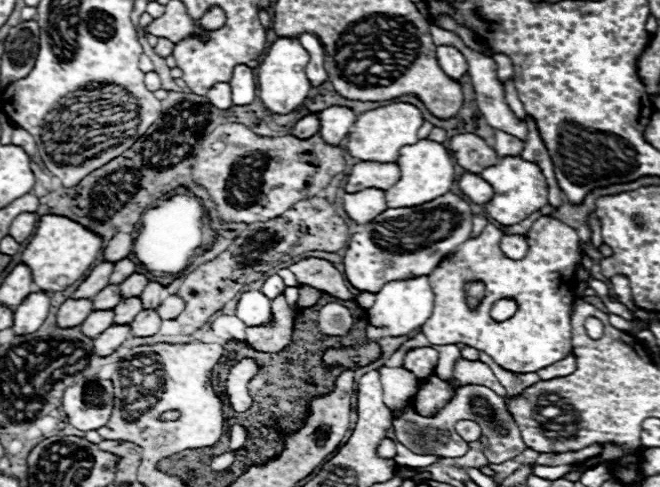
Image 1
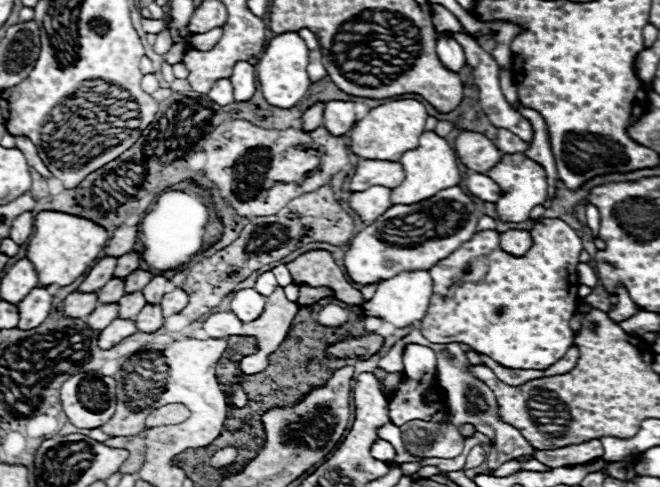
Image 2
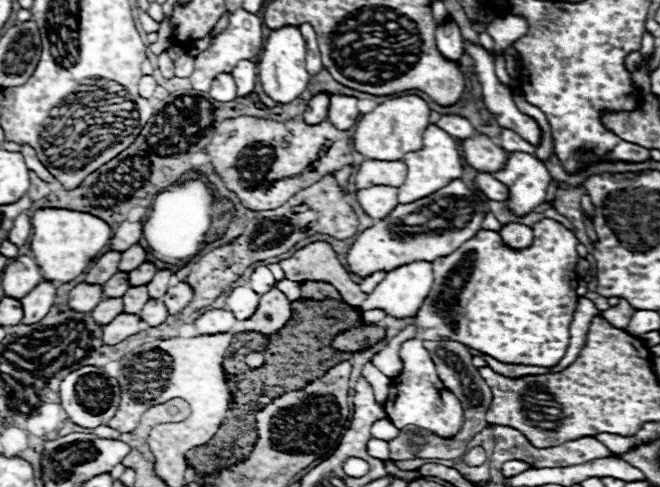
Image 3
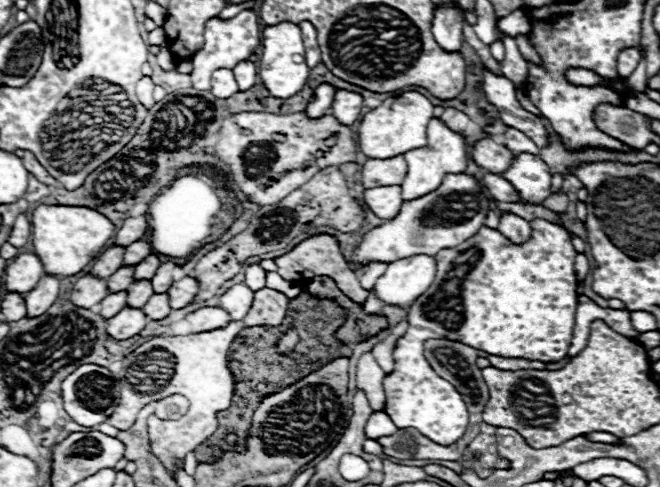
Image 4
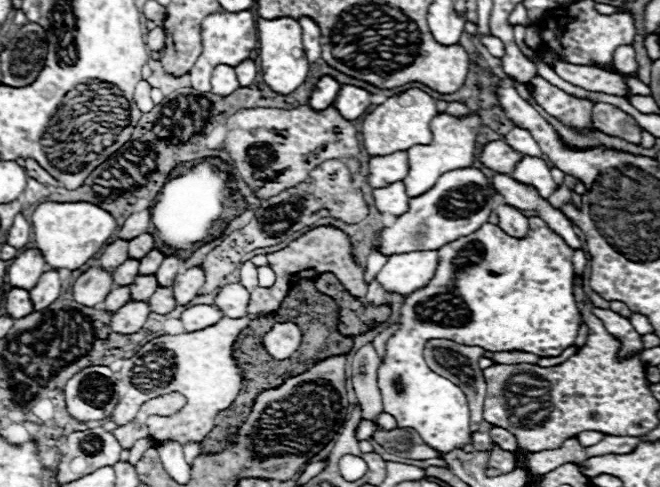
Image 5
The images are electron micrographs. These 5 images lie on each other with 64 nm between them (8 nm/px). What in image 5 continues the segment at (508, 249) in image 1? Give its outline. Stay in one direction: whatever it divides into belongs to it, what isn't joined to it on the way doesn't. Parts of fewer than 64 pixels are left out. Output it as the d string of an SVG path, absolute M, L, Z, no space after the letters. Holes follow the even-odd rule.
M498 204L496 208L496 214L500 218L498 226L508 232L510 236L516 236L516 238L524 238L526 232L528 232L528 218L514 206L510 204Z

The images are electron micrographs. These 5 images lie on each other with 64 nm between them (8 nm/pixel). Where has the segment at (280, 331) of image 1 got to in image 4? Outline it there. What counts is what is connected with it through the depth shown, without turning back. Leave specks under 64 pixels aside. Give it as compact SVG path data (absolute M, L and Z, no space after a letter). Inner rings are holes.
M270 288L254 292L254 302L248 316L242 320L244 326L280 326L288 308L286 294Z

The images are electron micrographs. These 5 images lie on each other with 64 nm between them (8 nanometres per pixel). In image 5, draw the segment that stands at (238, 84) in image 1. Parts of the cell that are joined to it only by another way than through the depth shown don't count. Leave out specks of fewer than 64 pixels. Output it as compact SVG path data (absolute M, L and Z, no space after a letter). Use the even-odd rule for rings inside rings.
M244 60L244 64L238 64L234 70L236 70L240 86L250 86L254 82L256 74L258 74L258 68L256 68L254 60Z

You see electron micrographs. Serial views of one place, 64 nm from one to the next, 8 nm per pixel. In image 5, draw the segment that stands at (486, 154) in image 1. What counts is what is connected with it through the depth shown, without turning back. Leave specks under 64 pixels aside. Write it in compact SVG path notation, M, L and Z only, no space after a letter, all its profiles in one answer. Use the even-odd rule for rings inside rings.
M502 140L496 142L488 142L482 152L480 152L480 162L494 170L494 172L512 172L512 168L516 168L518 160L520 160L520 152L516 152L512 146L508 146Z

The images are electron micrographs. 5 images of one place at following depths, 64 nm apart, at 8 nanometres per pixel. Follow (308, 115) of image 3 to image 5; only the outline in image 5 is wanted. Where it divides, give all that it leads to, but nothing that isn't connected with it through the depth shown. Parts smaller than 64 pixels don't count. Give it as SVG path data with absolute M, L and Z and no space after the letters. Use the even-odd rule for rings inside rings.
M322 76L310 96L310 106L320 110L328 108L336 100L336 92L340 92L340 82L336 82L332 76Z

